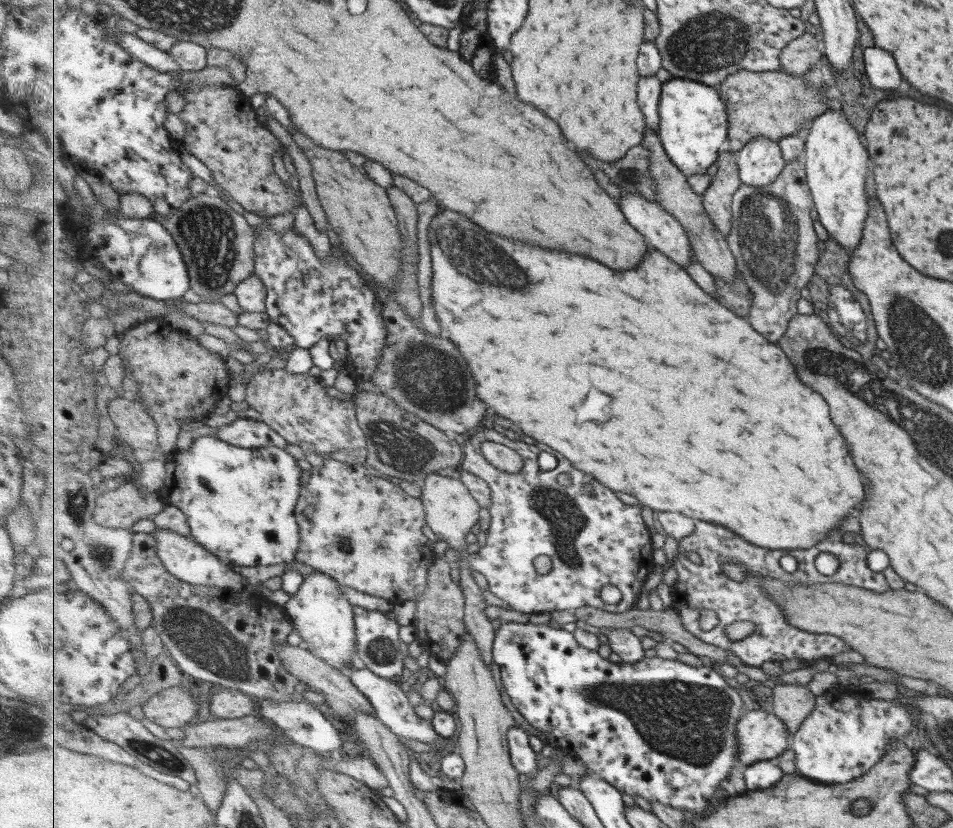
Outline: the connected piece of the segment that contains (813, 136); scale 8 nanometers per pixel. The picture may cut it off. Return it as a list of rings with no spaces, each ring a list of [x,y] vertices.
[[[825,110],[809,125],[806,137],[806,152],[803,160],[807,168],[807,182],[813,195],[813,207],[817,220],[831,240],[835,240],[848,254],[857,248],[867,218],[865,202],[865,174],[867,154],[857,140],[855,130],[841,122],[841,112]]]

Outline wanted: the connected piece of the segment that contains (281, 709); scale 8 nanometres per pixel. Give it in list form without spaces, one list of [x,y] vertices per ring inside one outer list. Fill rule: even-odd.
[[[260,701],[257,712],[271,720],[273,725],[281,729],[284,738],[321,752],[336,752],[341,747],[342,732],[339,732],[315,706],[310,702],[269,702]]]

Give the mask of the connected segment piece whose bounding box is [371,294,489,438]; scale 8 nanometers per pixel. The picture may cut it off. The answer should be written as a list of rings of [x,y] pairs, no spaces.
[[[393,295],[382,303],[383,322],[387,324],[387,348],[379,359],[379,370],[372,384],[383,394],[393,398],[401,408],[433,424],[435,428],[463,438],[467,430],[475,428],[487,414],[489,406],[477,398],[477,382],[471,372],[471,386],[465,378],[467,360],[457,344],[447,338],[435,338],[419,325]]]

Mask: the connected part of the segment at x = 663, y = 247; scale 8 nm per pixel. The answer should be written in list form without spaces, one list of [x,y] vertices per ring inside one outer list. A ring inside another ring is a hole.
[[[625,192],[623,212],[627,214],[627,220],[641,232],[641,235],[647,240],[649,246],[661,250],[673,262],[677,262],[679,266],[687,269],[687,266],[691,264],[691,260],[696,256],[694,247],[691,246],[690,236],[687,235],[685,227],[669,210],[663,206],[659,206],[657,202],[651,202],[649,198],[645,198],[641,194],[629,194],[629,192]]]

